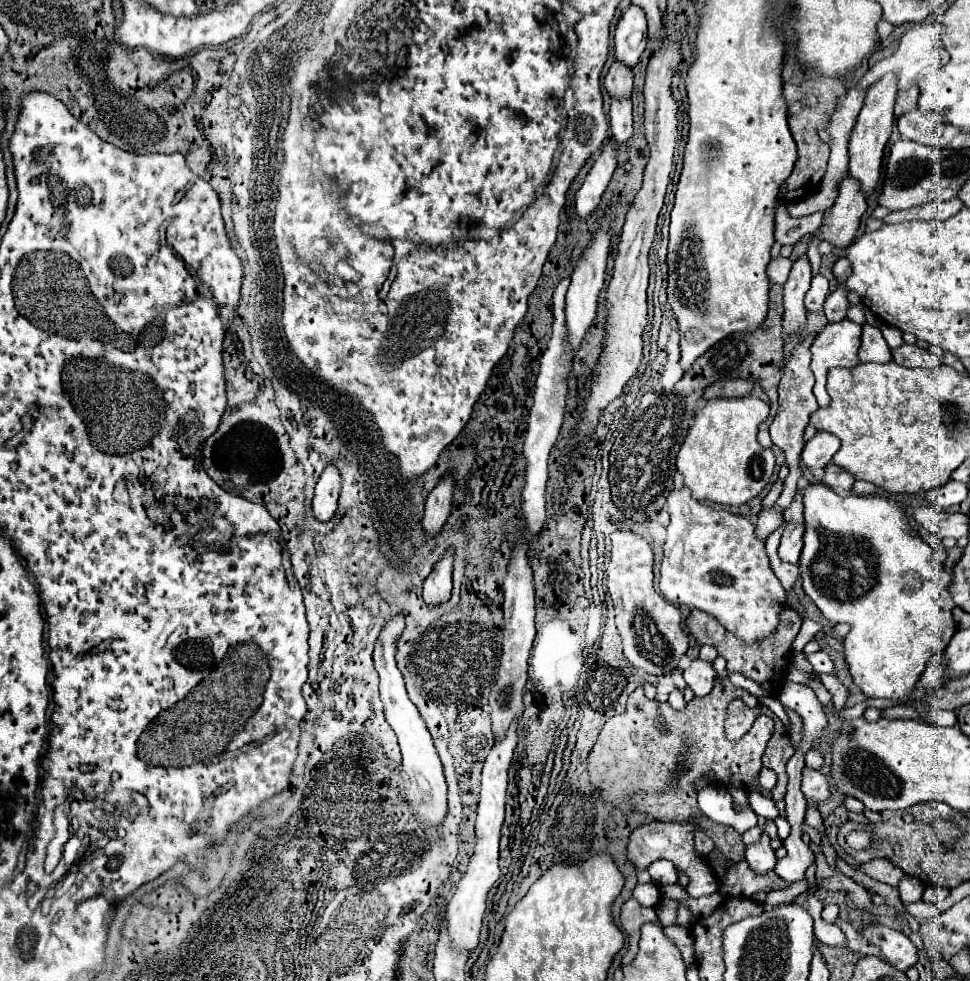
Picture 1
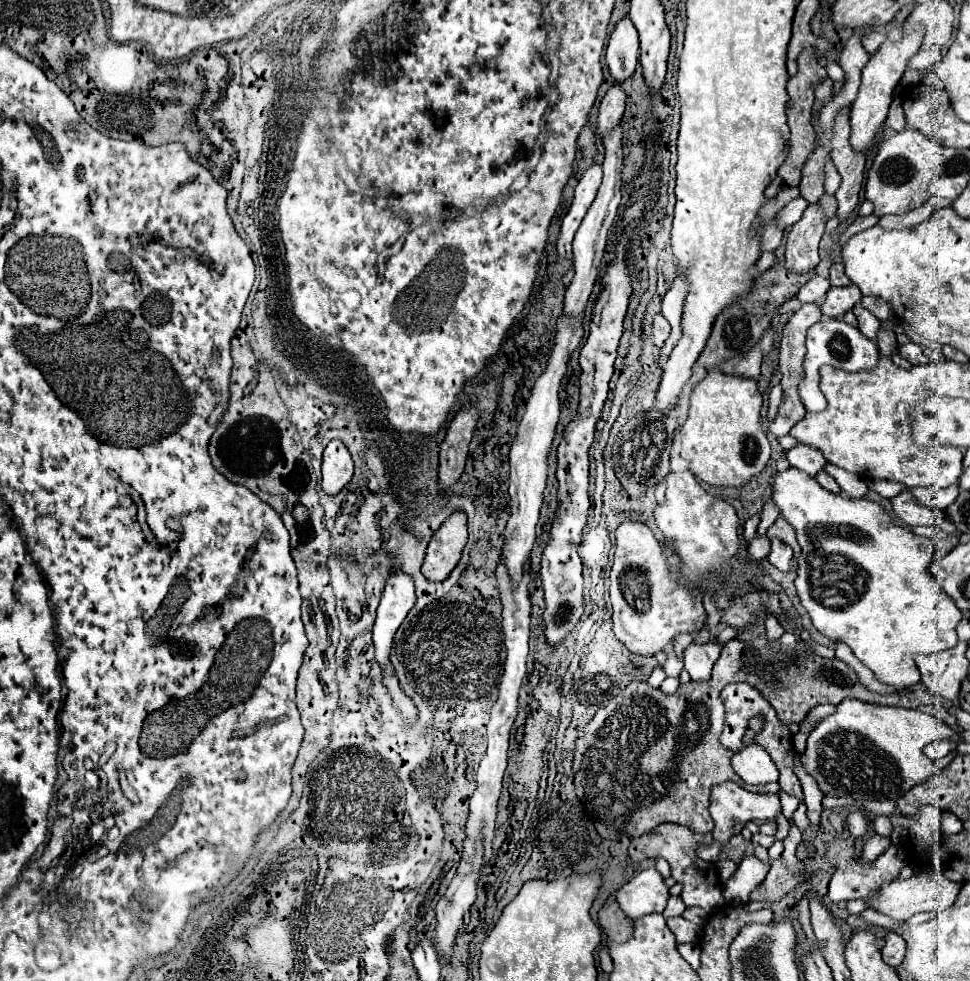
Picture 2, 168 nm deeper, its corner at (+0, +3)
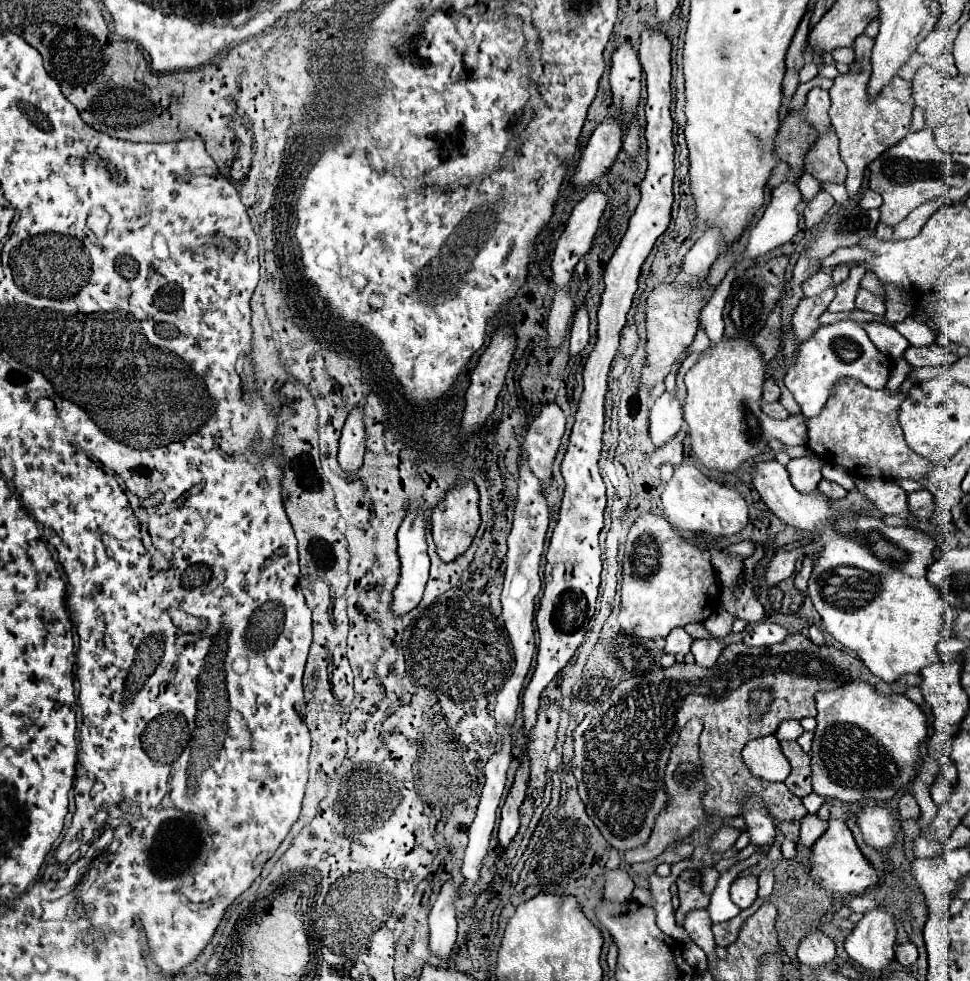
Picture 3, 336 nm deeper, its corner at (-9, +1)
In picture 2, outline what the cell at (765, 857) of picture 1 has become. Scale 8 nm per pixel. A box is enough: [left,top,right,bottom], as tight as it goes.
[723,856,769,904]

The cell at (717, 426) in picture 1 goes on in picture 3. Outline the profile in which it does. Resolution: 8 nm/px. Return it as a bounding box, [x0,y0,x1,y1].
[684,338,806,472]

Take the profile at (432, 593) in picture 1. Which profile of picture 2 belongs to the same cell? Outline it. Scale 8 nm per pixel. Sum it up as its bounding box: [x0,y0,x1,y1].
[421,510,467,582]

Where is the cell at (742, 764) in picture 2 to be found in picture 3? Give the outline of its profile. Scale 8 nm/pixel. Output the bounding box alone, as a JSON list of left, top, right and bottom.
[742,736,790,782]

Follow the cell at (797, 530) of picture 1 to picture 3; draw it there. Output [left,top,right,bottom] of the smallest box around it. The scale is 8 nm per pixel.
[764,548,802,586]

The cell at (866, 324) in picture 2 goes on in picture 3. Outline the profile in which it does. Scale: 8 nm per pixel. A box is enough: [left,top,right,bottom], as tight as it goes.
[856,288,886,316]

